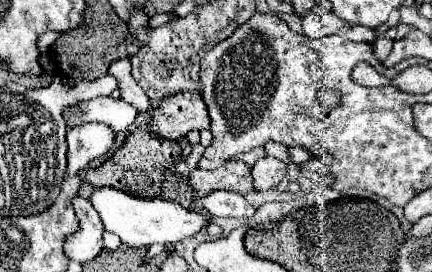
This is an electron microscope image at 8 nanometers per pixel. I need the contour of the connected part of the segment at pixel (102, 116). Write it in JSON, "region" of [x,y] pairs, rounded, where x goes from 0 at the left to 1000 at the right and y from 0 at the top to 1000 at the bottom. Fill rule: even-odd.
{"region":[[[222,357],[213,371],[148,393],[144,430],[148,430],[157,474],[171,474],[190,452],[241,452],[264,489],[273,489],[273,482],[292,482],[310,452],[315,415],[319,408],[306,386],[287,379],[282,364]]]}

